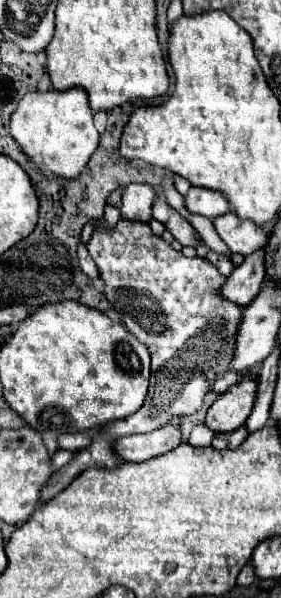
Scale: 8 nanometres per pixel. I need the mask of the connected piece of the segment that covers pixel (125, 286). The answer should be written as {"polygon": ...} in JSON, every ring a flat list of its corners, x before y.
{"polygon":[[121,219,115,229,95,227,87,249,101,271,101,281,107,285,107,299,115,311,121,313,123,325,151,353,151,385,147,399,137,413,109,423,93,439,87,465,69,463,69,469,61,467,51,475,43,493,39,493,39,503,53,499,87,467,115,467,119,463,113,453,117,437,149,433,169,423,171,417,199,411,203,395,209,391,213,379,229,369,235,349,235,333,245,309,219,295,225,277,207,259,185,257,161,237,153,235,147,223]]}

